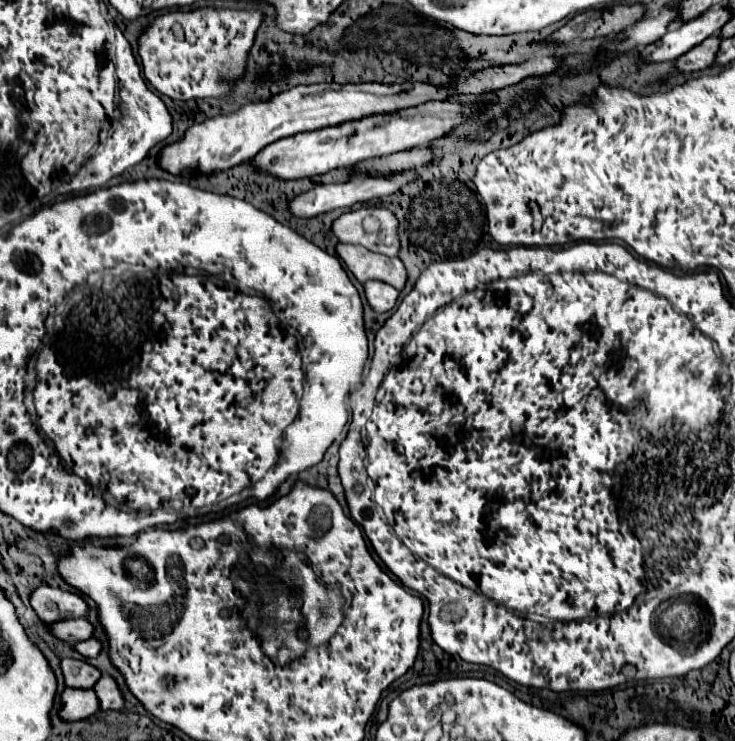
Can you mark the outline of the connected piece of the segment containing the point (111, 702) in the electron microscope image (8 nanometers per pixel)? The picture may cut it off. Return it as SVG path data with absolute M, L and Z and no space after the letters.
M103 675L95 685L93 691L99 699L99 707L101 711L109 711L109 709L121 709L123 707L123 697L121 691L117 689L115 681L109 675Z

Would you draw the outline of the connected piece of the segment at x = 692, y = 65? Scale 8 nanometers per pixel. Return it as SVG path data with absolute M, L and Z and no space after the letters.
M711 35L709 39L705 39L703 43L695 45L691 51L687 51L685 55L681 55L675 63L679 73L693 73L693 71L701 71L705 67L709 67L717 55L719 49L719 35Z

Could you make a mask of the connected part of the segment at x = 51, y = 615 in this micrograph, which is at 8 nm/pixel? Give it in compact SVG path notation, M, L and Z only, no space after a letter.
M37 587L29 595L31 607L43 623L53 623L61 619L77 619L87 613L85 601L71 591L61 591L53 587Z

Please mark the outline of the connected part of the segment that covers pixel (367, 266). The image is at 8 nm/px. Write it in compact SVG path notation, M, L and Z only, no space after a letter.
M347 243L335 245L335 251L359 283L377 279L377 281L389 283L397 291L401 291L407 281L405 267L401 265L401 261L397 257L385 257L385 255L373 253L361 245L347 245Z

